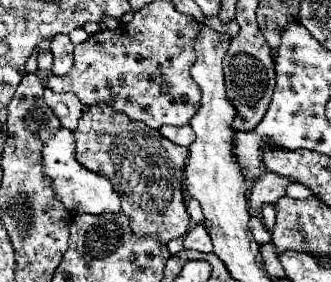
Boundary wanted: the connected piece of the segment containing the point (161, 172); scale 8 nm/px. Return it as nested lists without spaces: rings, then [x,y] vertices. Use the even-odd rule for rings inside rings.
[[[92,104],[88,106],[86,114],[80,118],[80,124],[74,130],[76,138],[76,160],[92,172],[100,172],[106,176],[114,190],[118,192],[122,200],[122,212],[130,218],[130,228],[132,234],[138,238],[156,238],[160,244],[168,244],[172,238],[180,238],[188,232],[188,212],[186,212],[186,202],[182,194],[182,180],[184,180],[184,164],[188,158],[188,148],[176,146],[174,142],[166,140],[164,136],[154,132],[142,122],[132,122],[126,114],[114,110],[112,106],[106,104]]]

